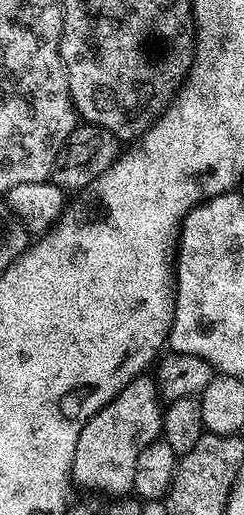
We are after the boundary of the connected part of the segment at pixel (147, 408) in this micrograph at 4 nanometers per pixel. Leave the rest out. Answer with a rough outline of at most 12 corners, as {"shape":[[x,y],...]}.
{"shape":[[152,375],[83,426],[72,483],[133,492],[135,462],[161,436]]}

